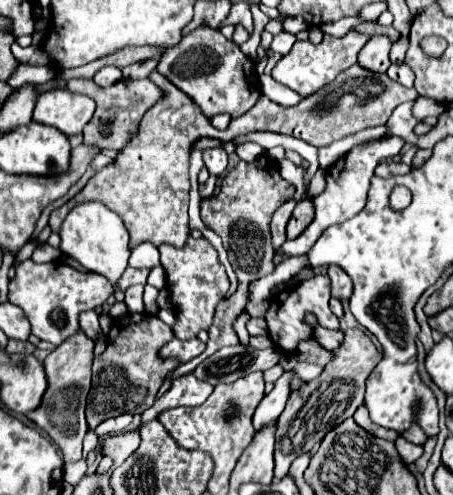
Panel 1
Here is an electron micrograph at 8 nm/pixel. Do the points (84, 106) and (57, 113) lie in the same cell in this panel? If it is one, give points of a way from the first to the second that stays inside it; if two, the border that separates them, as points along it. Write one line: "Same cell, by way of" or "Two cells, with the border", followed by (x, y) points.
Same cell, by way of (70, 110)

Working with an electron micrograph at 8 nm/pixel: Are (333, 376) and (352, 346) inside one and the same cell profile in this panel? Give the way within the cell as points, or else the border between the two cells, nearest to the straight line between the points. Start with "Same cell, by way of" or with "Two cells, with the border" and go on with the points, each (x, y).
Same cell, by way of (348, 363)

